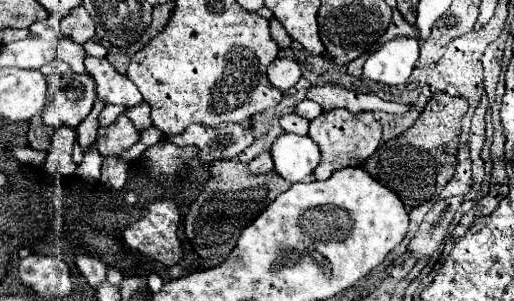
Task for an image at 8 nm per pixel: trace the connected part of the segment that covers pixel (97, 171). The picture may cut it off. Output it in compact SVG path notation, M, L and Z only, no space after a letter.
M93 148L85 154L83 162L79 164L77 168L77 176L81 176L83 180L99 180L101 176L101 162L103 162L103 156Z

